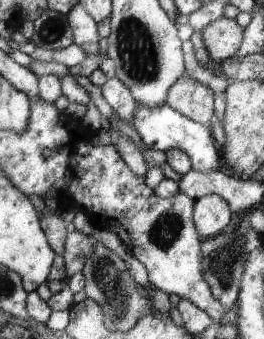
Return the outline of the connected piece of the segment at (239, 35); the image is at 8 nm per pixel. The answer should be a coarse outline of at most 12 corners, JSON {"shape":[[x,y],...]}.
{"shape":[[214,20],[202,30],[208,55],[223,62],[236,54],[244,28]]}

